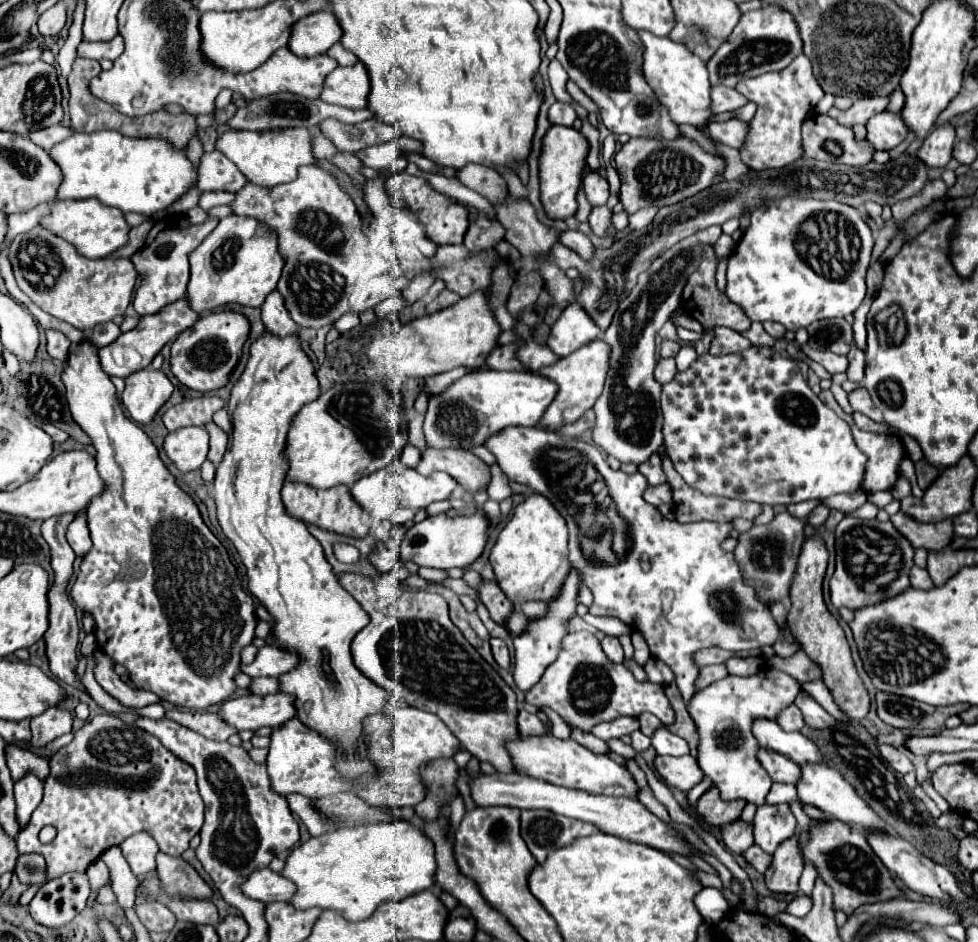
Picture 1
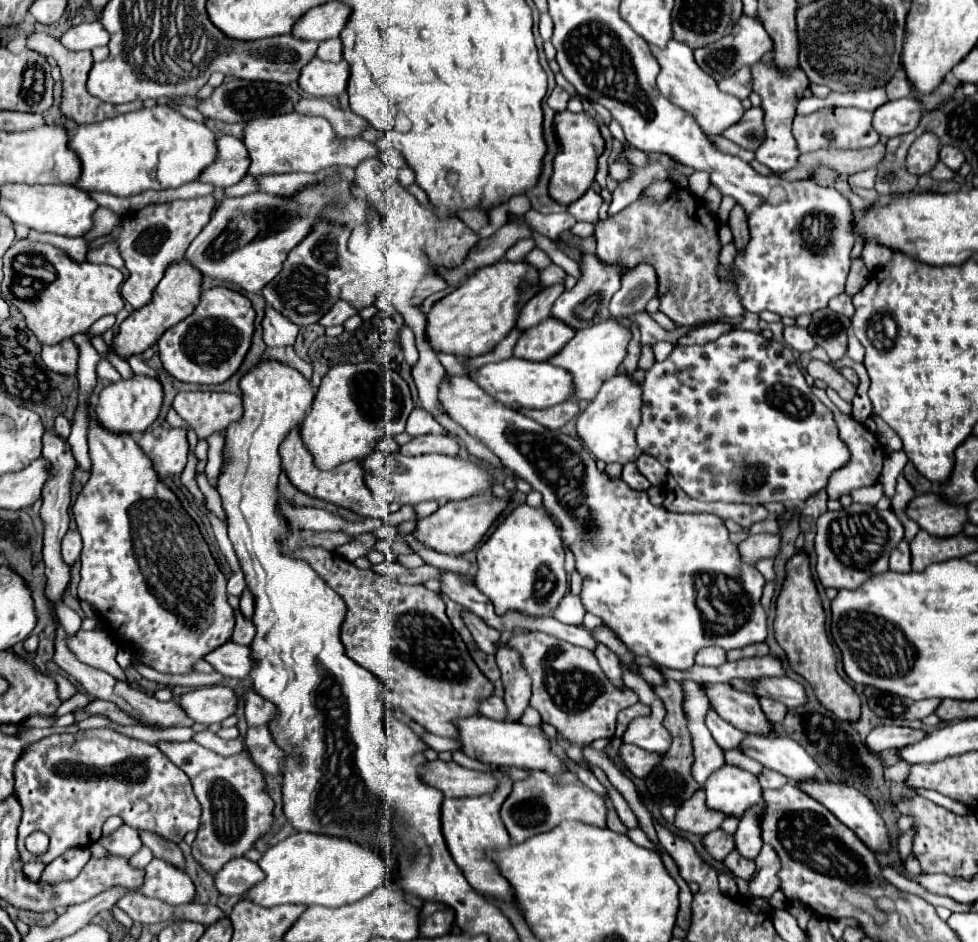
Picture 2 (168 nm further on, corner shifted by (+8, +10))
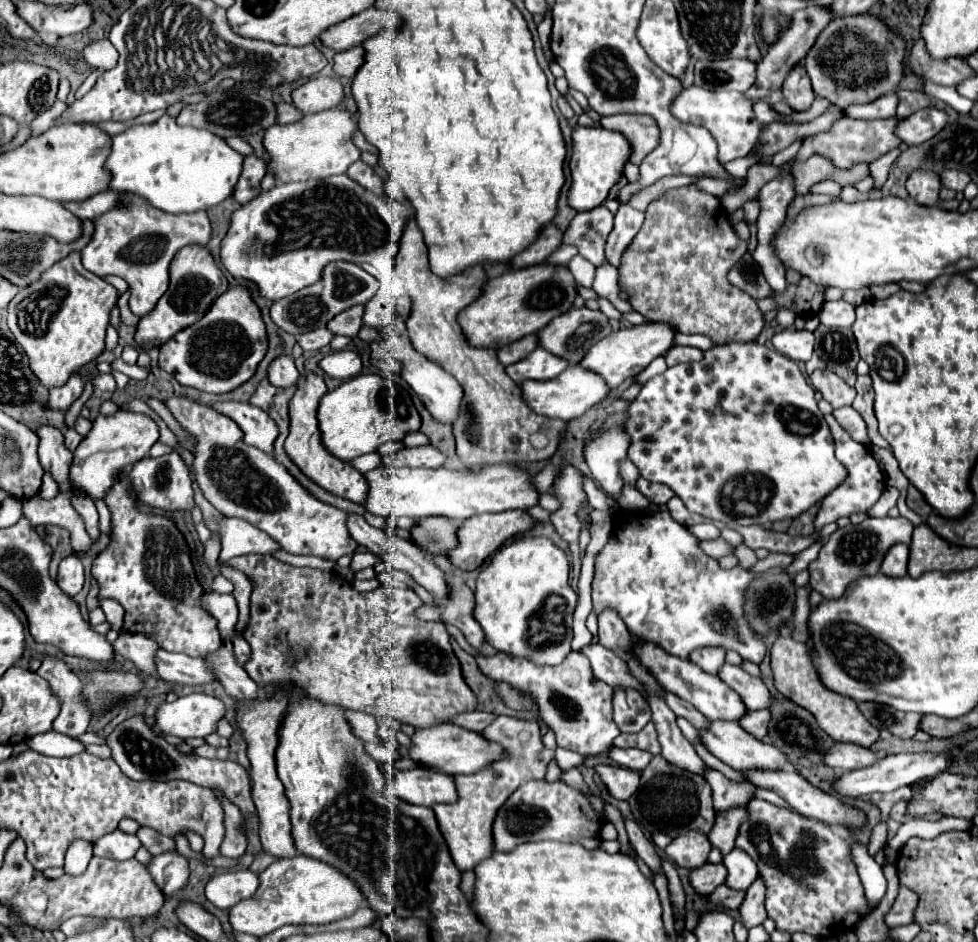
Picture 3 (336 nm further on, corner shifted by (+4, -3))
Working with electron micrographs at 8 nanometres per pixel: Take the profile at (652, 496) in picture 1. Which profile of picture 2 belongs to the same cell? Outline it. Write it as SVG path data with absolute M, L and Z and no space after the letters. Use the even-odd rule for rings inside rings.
M626 463L622 469L622 477L624 483L628 483L632 489L636 491L646 491L650 487L650 481L646 481L646 477L642 477L642 473L636 469L634 463Z

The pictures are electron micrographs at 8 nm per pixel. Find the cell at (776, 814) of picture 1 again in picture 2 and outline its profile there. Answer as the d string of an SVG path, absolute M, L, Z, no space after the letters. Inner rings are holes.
M756 805L752 809L748 809L734 833L734 843L736 843L736 851L742 853L742 857L746 859L754 859L760 853L762 847L762 839L760 839L760 813L762 813L762 805Z

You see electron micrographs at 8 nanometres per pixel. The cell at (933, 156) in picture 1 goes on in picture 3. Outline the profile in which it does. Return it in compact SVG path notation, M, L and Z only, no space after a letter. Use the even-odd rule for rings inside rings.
M914 170L906 180L908 194L924 206L934 206L940 192L940 176L930 170Z

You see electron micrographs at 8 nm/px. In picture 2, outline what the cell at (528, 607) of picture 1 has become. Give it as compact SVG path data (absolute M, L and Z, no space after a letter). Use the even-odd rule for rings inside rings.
M568 593L568 595L560 601L558 609L554 611L554 617L556 617L558 621L562 621L562 623L580 625L580 623L582 623L582 617L584 617L584 613L586 613L586 611L584 611L584 605L582 605L580 597L578 597L578 595Z

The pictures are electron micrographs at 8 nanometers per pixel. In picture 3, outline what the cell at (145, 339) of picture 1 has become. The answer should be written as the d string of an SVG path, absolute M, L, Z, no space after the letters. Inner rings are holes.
M188 246L182 248L176 258L170 264L170 288L164 292L164 296L158 300L154 310L140 318L134 340L142 350L158 348L164 342L168 342L176 332L192 326L198 322L204 312L210 308L210 304L226 290L226 278L224 272L218 268L214 258L206 248L200 246Z

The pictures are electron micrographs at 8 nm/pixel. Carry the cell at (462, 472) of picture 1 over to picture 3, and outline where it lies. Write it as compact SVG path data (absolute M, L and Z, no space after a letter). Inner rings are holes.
M432 444L418 446L418 448L404 448L398 454L384 456L384 466L388 468L400 468L400 466L410 466L410 468L440 468L446 462L446 454L436 450Z

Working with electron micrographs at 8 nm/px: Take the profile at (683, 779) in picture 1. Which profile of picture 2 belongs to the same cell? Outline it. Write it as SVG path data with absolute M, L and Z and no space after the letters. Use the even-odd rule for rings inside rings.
M620 745L618 757L624 765L624 771L630 777L638 777L638 779L646 777L646 773L650 773L654 769L654 765L660 761L660 757L656 753L644 751L636 745Z

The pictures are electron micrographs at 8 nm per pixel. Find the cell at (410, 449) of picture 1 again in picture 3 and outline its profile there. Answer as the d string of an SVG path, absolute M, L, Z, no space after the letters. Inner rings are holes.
M374 452L374 454L366 454L366 456L362 456L362 458L356 458L352 464L354 464L362 474L366 474L368 470L382 466L382 456L380 456L378 452Z

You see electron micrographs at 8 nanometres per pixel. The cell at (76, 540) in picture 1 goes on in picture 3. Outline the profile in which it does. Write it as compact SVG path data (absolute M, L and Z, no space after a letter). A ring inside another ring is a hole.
M70 554L66 558L62 558L60 566L58 566L58 580L56 584L64 590L66 596L74 596L82 590L84 584L84 568L80 562L78 554Z

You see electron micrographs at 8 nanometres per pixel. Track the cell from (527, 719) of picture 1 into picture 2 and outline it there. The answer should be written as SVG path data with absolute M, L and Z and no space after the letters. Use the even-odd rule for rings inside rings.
M496 695L488 697L484 701L484 705L480 707L480 715L486 715L486 717L492 717L492 719L506 719L506 707L504 707L504 701Z

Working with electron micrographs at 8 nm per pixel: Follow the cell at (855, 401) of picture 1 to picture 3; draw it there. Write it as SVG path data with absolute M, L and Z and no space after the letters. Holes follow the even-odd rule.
M814 370L810 374L810 382L812 386L822 392L822 398L828 400L832 404L832 408L842 408L842 406L850 406L856 398L856 390L852 386L848 386L840 376L836 376L830 370Z

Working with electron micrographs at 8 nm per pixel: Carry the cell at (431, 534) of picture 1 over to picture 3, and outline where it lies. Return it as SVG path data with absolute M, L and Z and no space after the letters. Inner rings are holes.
M506 510L506 512L496 512L496 514L478 514L474 518L468 518L462 522L462 526L456 532L456 546L448 552L448 560L460 568L460 570L476 570L482 566L482 562L492 556L508 538L526 532L534 520L524 512L524 510Z

